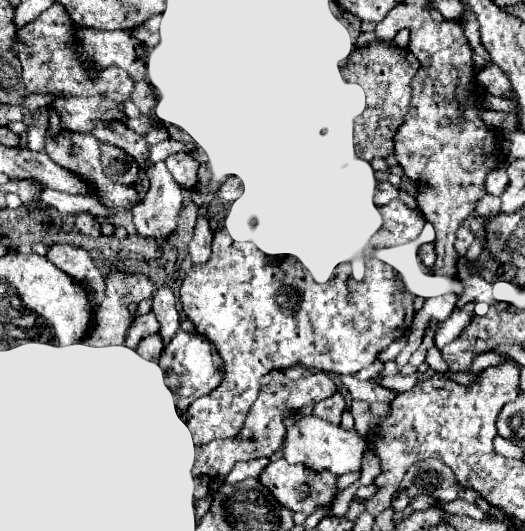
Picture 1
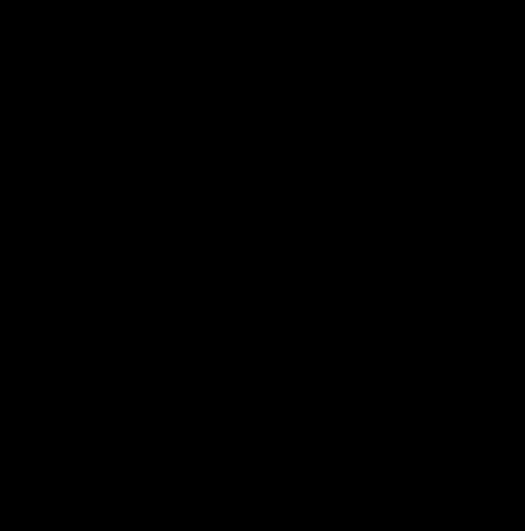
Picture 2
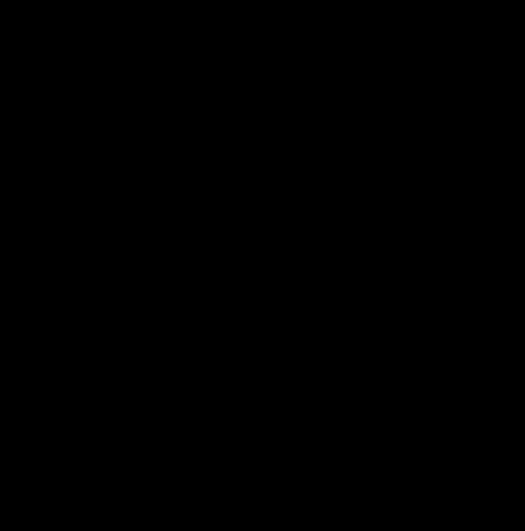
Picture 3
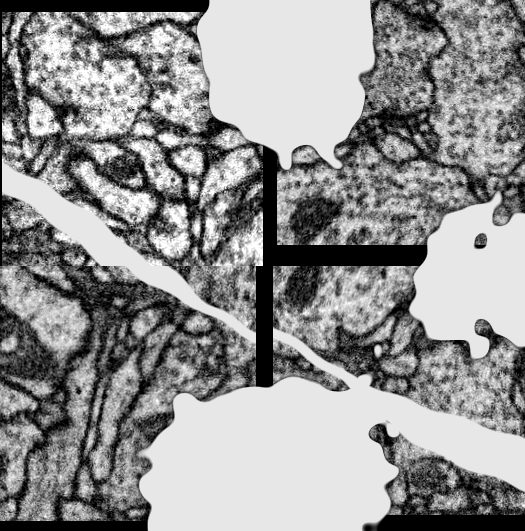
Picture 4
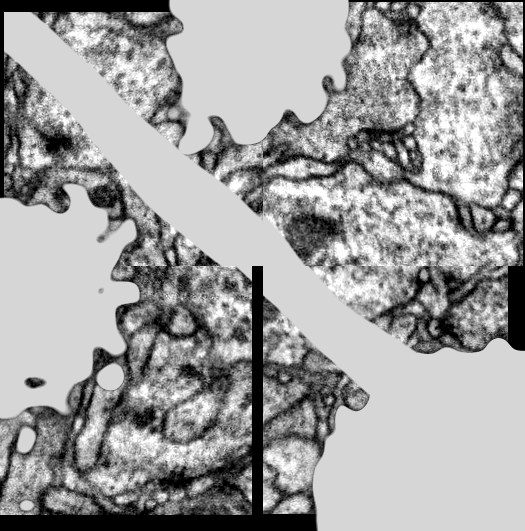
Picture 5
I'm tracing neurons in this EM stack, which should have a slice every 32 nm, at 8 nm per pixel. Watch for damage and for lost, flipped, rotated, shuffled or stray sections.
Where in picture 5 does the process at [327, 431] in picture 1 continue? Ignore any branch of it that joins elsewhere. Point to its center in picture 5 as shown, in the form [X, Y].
[301, 468]

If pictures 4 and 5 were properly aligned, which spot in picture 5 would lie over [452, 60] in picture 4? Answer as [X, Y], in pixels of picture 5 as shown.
[434, 64]

